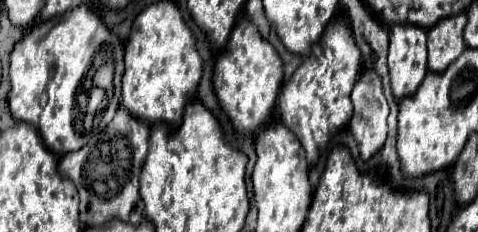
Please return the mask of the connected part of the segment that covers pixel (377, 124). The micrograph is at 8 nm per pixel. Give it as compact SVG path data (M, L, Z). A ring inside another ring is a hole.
M373 69L361 73L359 81L353 87L351 101L353 117L349 121L349 129L359 143L361 157L369 159L385 143L389 115L389 105L383 95L381 77Z

